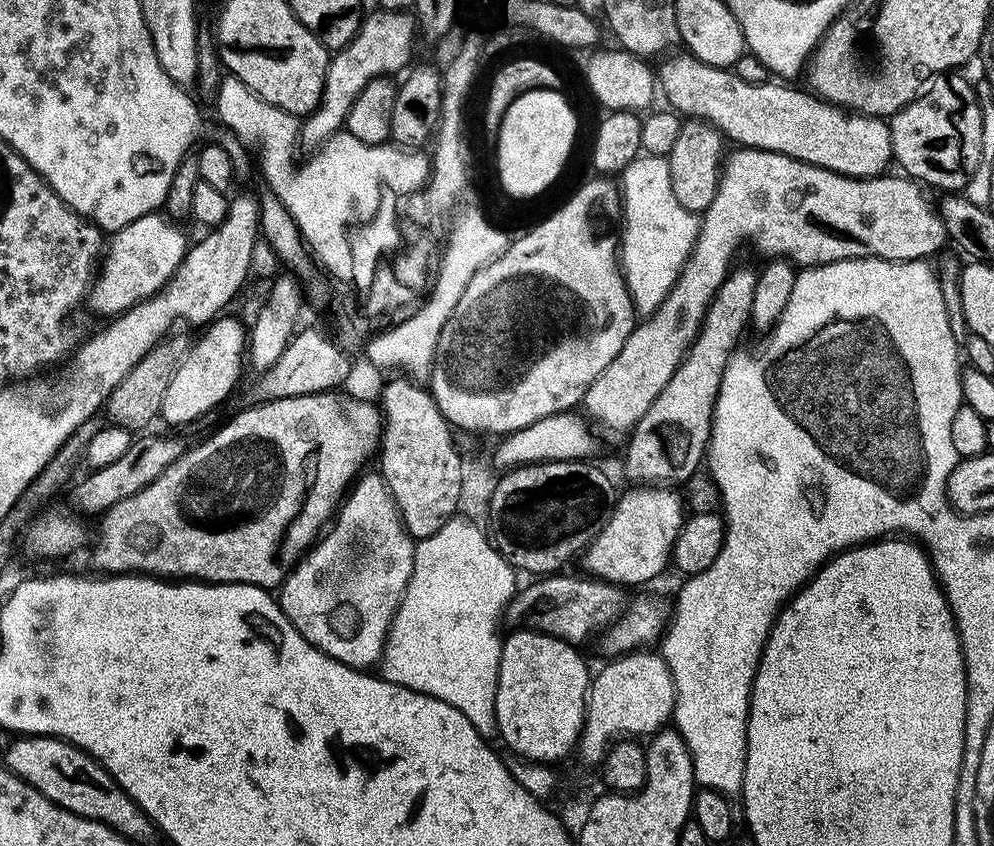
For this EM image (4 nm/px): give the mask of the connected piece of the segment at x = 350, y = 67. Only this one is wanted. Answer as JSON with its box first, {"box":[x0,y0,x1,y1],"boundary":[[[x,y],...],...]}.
{"box":[298,11,418,149],"boundary":[[[375,11],[365,15],[356,31],[356,37],[329,59],[320,104],[308,116],[303,117],[300,125],[298,144],[301,149],[319,149],[320,145],[327,144],[330,137],[347,125],[350,106],[354,106],[354,98],[366,90],[366,82],[379,76],[391,77],[396,74],[392,72],[403,73],[409,67],[412,43],[418,40],[415,19],[407,11]]]}

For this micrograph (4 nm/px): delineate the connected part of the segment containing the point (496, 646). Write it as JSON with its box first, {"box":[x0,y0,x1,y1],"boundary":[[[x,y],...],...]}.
{"box":[378,514,518,739],"boundary":[[[458,514],[446,523],[442,529],[428,536],[424,540],[417,541],[415,550],[414,570],[411,572],[411,580],[404,591],[403,601],[396,611],[395,618],[391,622],[391,630],[388,631],[388,641],[384,647],[384,655],[378,665],[378,674],[381,679],[394,682],[396,685],[406,686],[416,693],[426,694],[428,697],[438,698],[439,701],[446,702],[454,706],[460,713],[465,714],[467,720],[478,730],[484,739],[493,739],[497,734],[497,680],[500,673],[501,650],[503,648],[502,635],[500,636],[500,620],[502,624],[503,616],[507,611],[508,604],[518,591],[516,584],[517,571],[507,561],[507,557],[501,556],[489,535],[474,522]]]}

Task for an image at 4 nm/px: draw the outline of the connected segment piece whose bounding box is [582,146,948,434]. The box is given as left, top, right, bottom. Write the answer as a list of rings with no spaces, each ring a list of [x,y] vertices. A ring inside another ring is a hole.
[[[740,146],[732,151],[727,153],[720,174],[718,194],[700,220],[696,246],[688,255],[676,285],[655,312],[637,323],[626,338],[622,350],[618,350],[614,362],[610,362],[610,366],[606,366],[606,370],[602,370],[602,374],[598,374],[598,378],[594,378],[586,390],[582,401],[582,408],[585,408],[583,411],[612,432],[631,433],[642,414],[650,410],[654,398],[662,394],[662,386],[670,382],[674,370],[684,361],[688,349],[692,347],[692,341],[704,323],[708,305],[733,267],[732,259],[736,251],[747,240],[752,240],[753,246],[764,258],[783,258],[804,268],[833,264],[839,260],[924,260],[932,258],[928,256],[934,255],[948,240],[948,231],[937,205],[931,204],[927,196],[929,193],[907,175],[881,174],[871,178],[843,176],[834,170],[826,170],[822,166],[807,164],[786,154],[767,152],[761,148]]]

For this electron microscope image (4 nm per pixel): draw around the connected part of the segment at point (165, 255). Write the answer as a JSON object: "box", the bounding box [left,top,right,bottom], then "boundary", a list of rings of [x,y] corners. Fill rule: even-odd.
{"box":[90,211,190,318],"boundary":[[[155,211],[130,222],[121,232],[115,233],[107,241],[106,251],[103,253],[102,263],[98,268],[98,275],[90,289],[90,304],[92,300],[94,311],[101,312],[104,318],[115,317],[127,308],[133,308],[139,301],[149,300],[168,285],[172,275],[180,269],[180,263],[184,260],[190,247],[190,240],[184,237],[183,230],[176,224],[179,223],[173,222],[167,215]]]}

